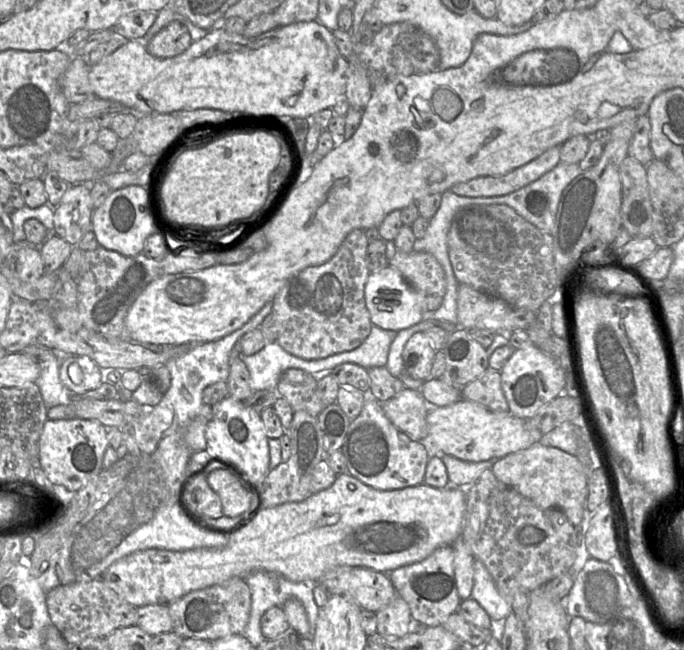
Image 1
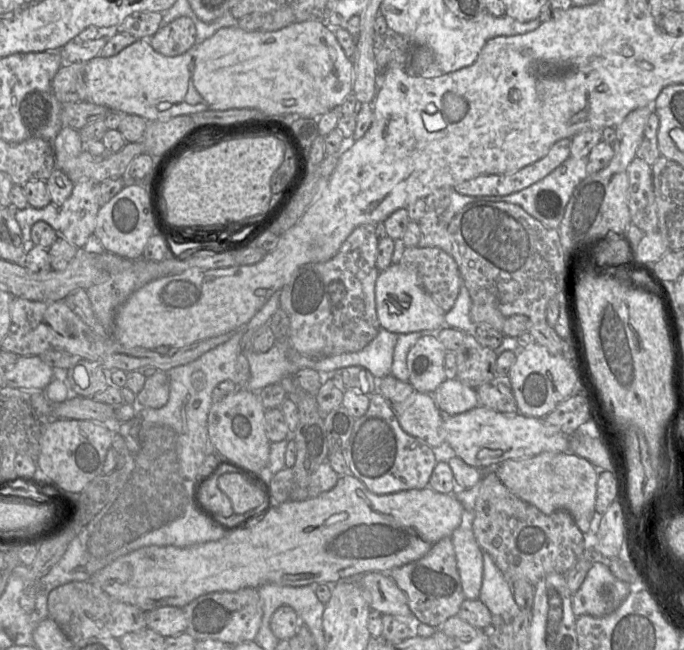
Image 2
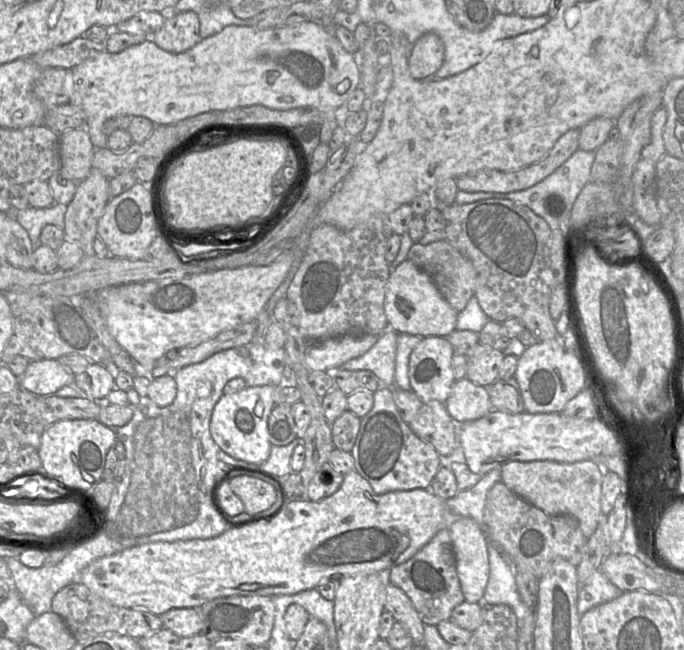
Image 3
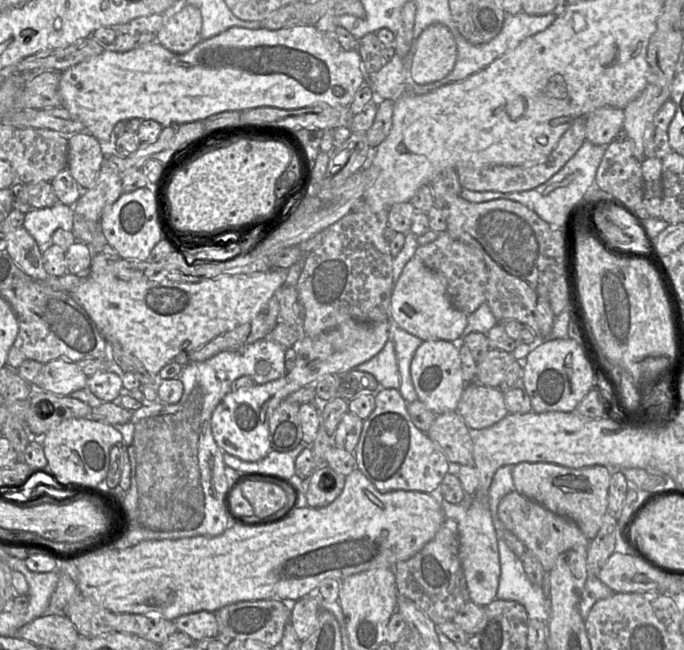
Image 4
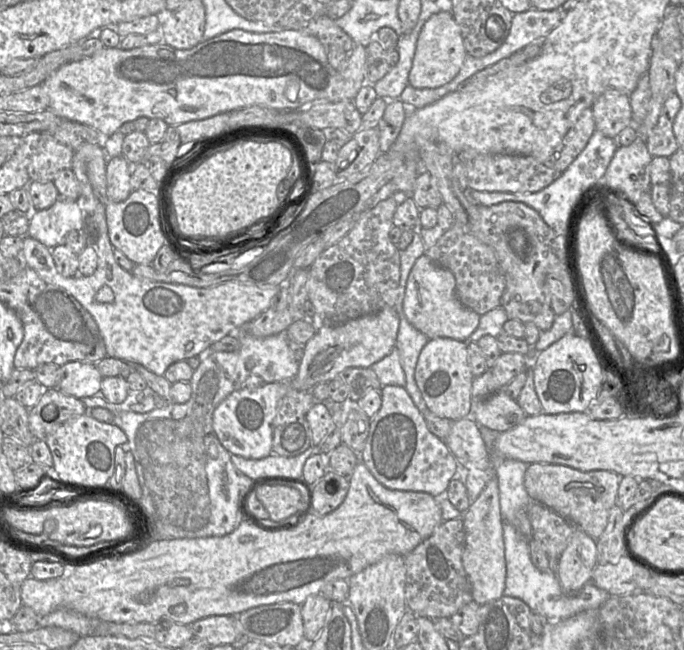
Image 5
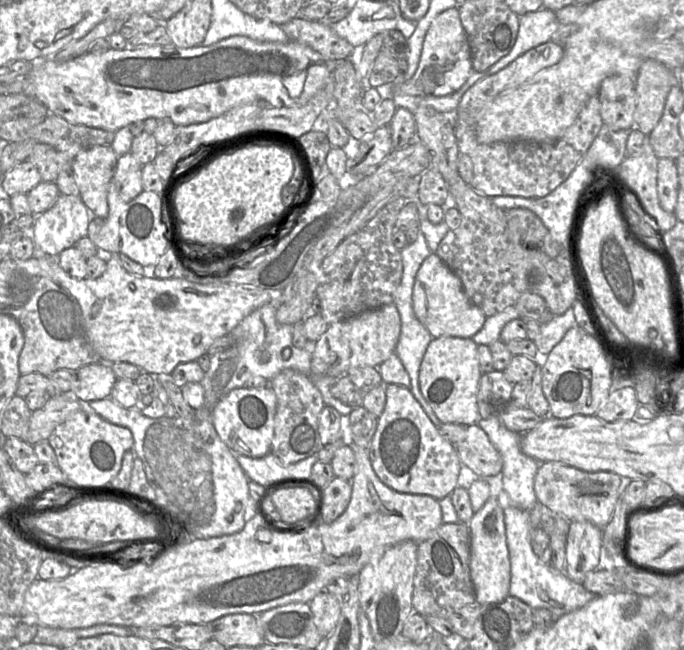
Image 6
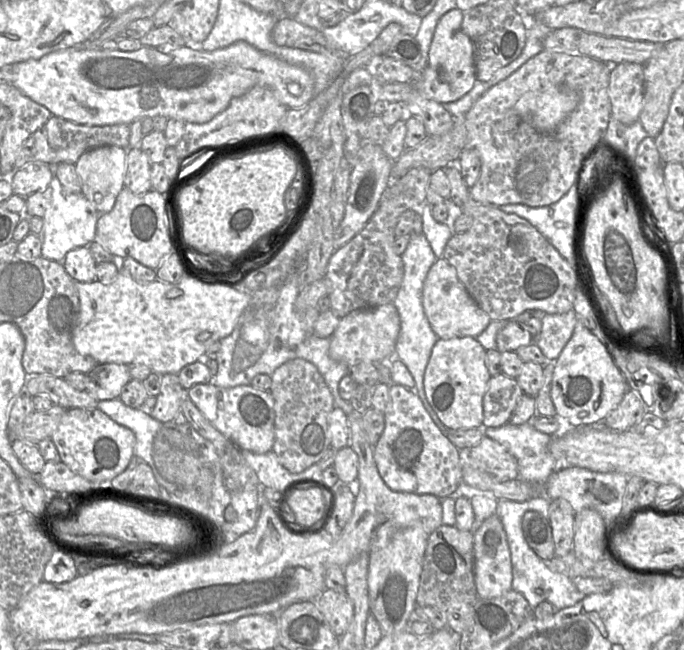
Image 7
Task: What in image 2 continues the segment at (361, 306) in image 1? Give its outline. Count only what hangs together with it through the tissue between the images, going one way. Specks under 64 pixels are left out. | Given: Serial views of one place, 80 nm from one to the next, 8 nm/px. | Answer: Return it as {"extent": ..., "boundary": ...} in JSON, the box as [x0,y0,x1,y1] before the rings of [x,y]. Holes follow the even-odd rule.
{"extent":[280,224,381,358],"boundary":[[[376,224],[354,229],[330,260],[300,267],[283,287],[280,308],[289,316],[291,347],[313,358],[332,357],[362,350],[381,329],[375,303],[378,238]]]}

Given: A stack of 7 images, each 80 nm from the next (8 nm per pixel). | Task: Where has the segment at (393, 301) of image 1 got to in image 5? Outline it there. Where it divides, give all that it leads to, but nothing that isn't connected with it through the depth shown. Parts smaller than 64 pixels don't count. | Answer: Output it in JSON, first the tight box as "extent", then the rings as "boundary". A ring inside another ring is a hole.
{"extent":[403,254,481,341],"boundary":[[[425,254],[415,261],[408,276],[403,311],[409,323],[425,334],[429,340],[451,338],[470,341],[470,335],[477,329],[481,317],[459,301],[453,273]]]}

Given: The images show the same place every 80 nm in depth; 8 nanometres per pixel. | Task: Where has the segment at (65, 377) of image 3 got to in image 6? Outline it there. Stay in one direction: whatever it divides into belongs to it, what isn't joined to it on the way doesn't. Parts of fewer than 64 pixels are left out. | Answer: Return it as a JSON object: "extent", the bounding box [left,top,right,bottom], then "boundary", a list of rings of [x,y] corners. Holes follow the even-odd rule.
{"extent":[72,363,117,402],"boundary":[[[92,363],[76,371],[76,387],[72,390],[79,401],[91,402],[108,398],[117,377],[111,364]]]}

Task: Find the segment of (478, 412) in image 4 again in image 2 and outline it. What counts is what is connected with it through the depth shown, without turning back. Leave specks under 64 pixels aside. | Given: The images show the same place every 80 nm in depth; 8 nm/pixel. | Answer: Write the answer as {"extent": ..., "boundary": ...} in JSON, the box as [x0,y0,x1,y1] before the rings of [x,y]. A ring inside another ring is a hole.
{"extent":[431,379,479,416],"boundary":[[[458,379],[445,380],[431,395],[445,416],[460,414],[479,405],[476,390]]]}

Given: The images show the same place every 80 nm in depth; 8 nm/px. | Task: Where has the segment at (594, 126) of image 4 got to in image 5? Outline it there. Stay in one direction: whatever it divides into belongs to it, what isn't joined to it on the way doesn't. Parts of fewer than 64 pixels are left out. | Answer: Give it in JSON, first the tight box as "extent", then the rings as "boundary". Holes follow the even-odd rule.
{"extent":[592,88,633,139],"boundary":[[[609,88],[605,90],[593,103],[592,113],[596,130],[607,137],[616,139],[619,133],[626,127],[633,125],[633,115],[630,104],[630,96]]]}

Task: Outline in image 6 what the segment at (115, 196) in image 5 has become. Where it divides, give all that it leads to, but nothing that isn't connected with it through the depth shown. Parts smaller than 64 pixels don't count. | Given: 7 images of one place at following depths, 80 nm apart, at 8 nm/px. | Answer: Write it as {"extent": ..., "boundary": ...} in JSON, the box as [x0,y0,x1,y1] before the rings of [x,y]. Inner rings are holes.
{"extent":[113,152,143,201],"boundary":[[[129,152],[118,156],[113,182],[124,201],[130,201],[143,191],[142,164]]]}

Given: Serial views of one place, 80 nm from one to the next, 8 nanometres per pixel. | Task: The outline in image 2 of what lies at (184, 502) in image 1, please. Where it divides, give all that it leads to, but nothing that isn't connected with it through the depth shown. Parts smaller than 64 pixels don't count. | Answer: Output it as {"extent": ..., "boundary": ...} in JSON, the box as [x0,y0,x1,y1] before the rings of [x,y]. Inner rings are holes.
{"extent":[193,468,233,517],"boundary":[[[218,468],[212,469],[206,476],[200,478],[193,491],[193,503],[213,517],[230,517],[233,509],[229,498],[219,489],[218,477],[222,474]]]}

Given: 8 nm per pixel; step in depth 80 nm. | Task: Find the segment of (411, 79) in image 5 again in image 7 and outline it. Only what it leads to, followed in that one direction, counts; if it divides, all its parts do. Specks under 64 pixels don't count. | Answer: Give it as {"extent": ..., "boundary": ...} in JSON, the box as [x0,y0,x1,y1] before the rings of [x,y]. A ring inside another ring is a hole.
{"extent":[376,8,475,104],"boundary":[[[454,8],[437,22],[428,51],[428,61],[415,81],[387,83],[376,86],[378,99],[404,103],[413,92],[440,104],[456,101],[468,93],[475,84],[473,44],[462,31],[463,12]]]}

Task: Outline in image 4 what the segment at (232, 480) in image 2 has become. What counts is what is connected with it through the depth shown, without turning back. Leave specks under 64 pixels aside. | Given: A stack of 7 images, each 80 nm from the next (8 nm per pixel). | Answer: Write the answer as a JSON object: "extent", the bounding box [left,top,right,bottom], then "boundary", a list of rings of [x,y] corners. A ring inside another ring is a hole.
{"extent":[236,478,288,518],"boundary":[[[254,478],[236,483],[240,485],[242,495],[251,504],[258,518],[273,517],[285,510],[288,496],[282,487]]]}

